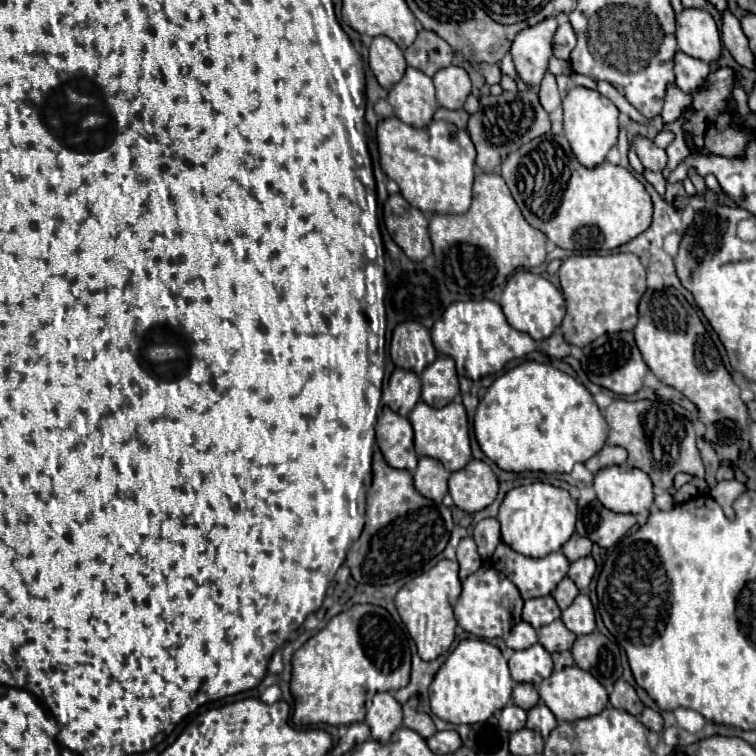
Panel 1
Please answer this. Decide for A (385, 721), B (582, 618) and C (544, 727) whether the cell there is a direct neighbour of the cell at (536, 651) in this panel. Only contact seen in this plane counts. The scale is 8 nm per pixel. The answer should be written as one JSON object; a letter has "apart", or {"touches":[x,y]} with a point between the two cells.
{"A":"apart","B":"apart","C":"apart"}

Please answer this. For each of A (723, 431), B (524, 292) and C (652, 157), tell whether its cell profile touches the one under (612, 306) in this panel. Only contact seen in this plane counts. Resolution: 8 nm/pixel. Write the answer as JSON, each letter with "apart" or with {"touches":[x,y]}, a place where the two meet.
{"A":{"touches":[638,310]},"B":{"touches":[564,314]},"C":"apart"}

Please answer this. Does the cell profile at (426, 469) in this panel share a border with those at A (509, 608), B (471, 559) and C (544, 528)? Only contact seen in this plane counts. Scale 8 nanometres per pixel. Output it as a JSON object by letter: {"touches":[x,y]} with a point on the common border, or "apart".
{"A":"apart","B":"apart","C":"apart"}

